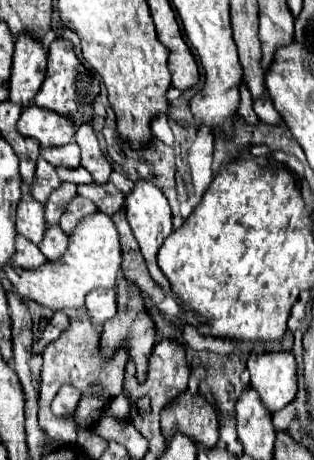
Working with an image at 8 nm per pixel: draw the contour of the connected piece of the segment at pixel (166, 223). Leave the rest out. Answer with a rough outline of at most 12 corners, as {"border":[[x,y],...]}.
{"border":[[139,178],[125,196],[131,230],[153,280],[173,296],[157,252],[173,232],[171,208]]}

